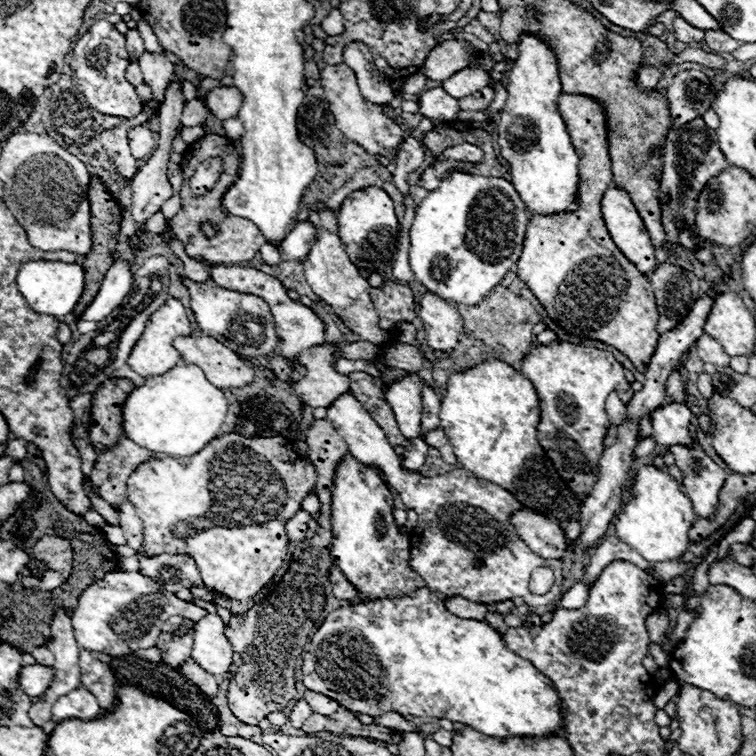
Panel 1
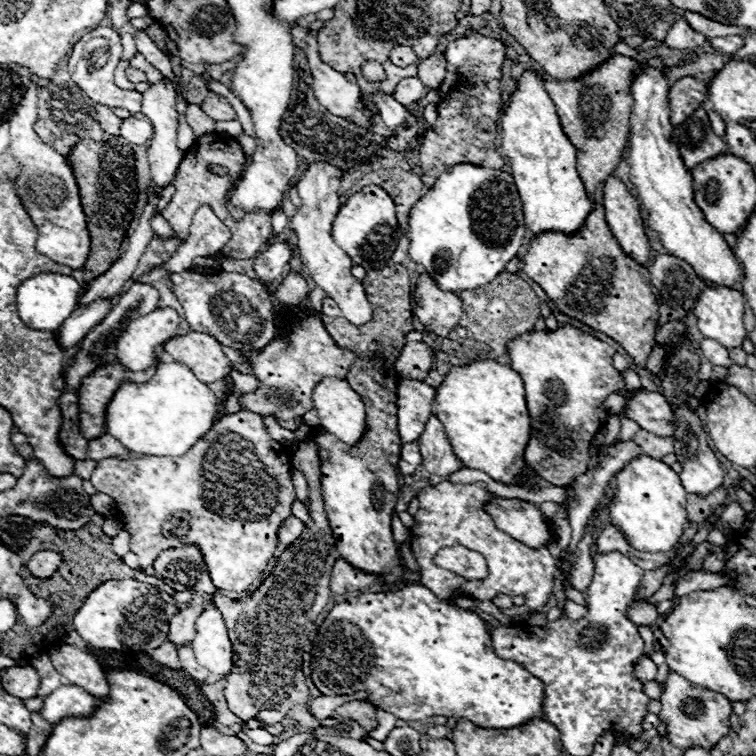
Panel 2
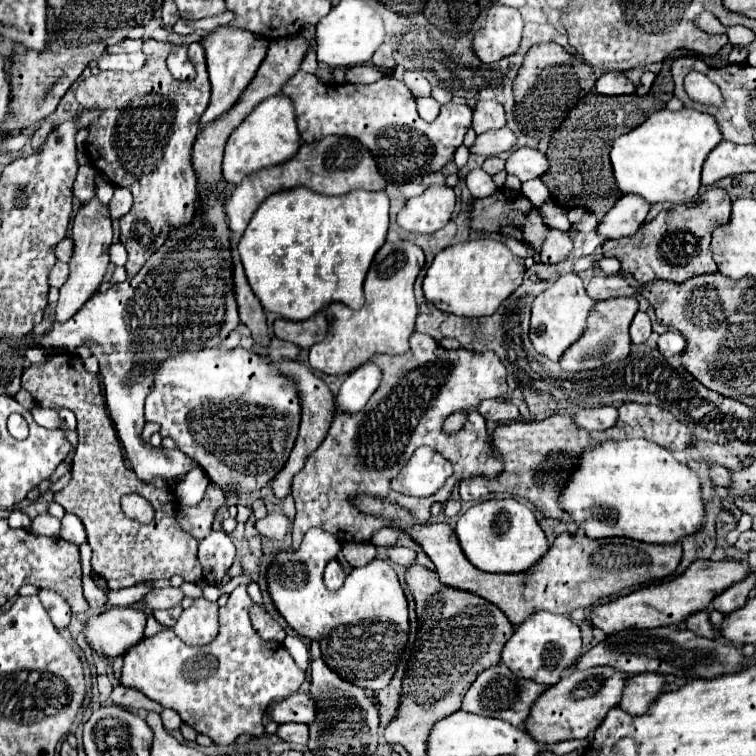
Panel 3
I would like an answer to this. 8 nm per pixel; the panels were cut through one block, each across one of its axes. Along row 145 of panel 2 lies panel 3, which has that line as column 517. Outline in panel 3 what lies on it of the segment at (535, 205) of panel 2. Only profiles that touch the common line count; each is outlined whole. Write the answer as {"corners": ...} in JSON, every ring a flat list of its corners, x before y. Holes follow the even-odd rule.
{"corners":[[494,498,474,504,460,516,454,532,464,556,484,572,524,572,548,550,546,536,538,526,534,514,528,506,516,502,514,498]]}

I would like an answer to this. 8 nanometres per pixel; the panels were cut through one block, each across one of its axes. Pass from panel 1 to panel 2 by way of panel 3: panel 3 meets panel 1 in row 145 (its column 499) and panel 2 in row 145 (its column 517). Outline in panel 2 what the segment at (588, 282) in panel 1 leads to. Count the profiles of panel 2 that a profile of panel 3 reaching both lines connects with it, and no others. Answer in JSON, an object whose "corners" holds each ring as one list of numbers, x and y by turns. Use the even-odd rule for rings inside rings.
{"corners":[[612,56,608,62,604,62,600,68,596,68,592,74,586,74,578,80,562,82,552,76,548,76,544,88,548,96,552,98,560,124,564,128,564,134,570,138,578,152,578,174,586,186,588,198,592,200,592,206,598,206,602,202,602,188,608,176,616,170,624,146,628,142,630,132,630,114,634,106,634,98,630,94,634,74,642,68,638,60,632,60,628,56]]}

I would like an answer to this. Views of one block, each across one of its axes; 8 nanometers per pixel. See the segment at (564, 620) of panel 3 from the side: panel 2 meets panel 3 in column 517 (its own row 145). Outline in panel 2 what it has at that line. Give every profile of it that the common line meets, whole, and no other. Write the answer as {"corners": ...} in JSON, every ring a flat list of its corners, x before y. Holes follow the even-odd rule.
{"corners":[[652,60,646,64,644,74,640,74,632,86,634,108,630,116,630,136,628,136,628,164,630,164,630,182,642,208,648,212,652,228,660,234,664,248,684,262,692,264,694,272,722,286,732,286,742,278,740,262,734,252,702,216,700,208,692,196,692,174,686,172,684,162,676,144,672,144,672,124,668,112,668,82,662,72,662,62]]}

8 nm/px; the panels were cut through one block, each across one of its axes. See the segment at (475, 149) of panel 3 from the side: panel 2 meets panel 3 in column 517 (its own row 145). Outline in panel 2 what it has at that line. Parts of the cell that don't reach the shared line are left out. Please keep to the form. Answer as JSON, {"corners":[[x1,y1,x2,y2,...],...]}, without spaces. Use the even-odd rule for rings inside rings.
{"corners":[[128,118,128,120,122,120,122,126,120,126,120,136,124,140,128,140,130,144,146,144,150,138,152,138,154,130,152,130,152,124,146,122,146,120,138,120,138,118]]}

